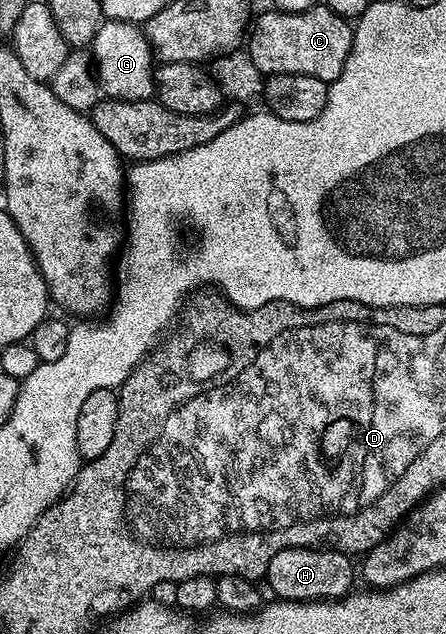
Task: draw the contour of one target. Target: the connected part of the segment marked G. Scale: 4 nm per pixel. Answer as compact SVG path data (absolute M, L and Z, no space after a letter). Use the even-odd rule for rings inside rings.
M104 21L95 34L93 50L97 55L97 77L106 97L130 102L145 102L156 97L155 76L151 66L153 51L144 31L136 23Z

